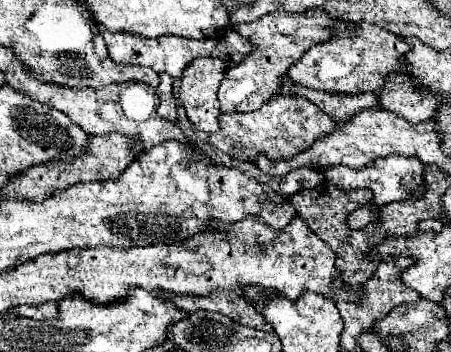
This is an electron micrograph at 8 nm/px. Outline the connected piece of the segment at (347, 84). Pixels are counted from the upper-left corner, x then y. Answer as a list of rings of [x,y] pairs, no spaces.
[[[354,23],[354,27],[358,27],[358,35],[342,35],[346,27],[338,27],[338,31],[334,31],[334,39],[328,39],[318,47],[310,47],[310,51],[290,67],[290,79],[330,93],[372,93],[382,87],[388,73],[402,69],[398,57],[406,55],[410,45],[402,37],[388,33],[378,25]]]

